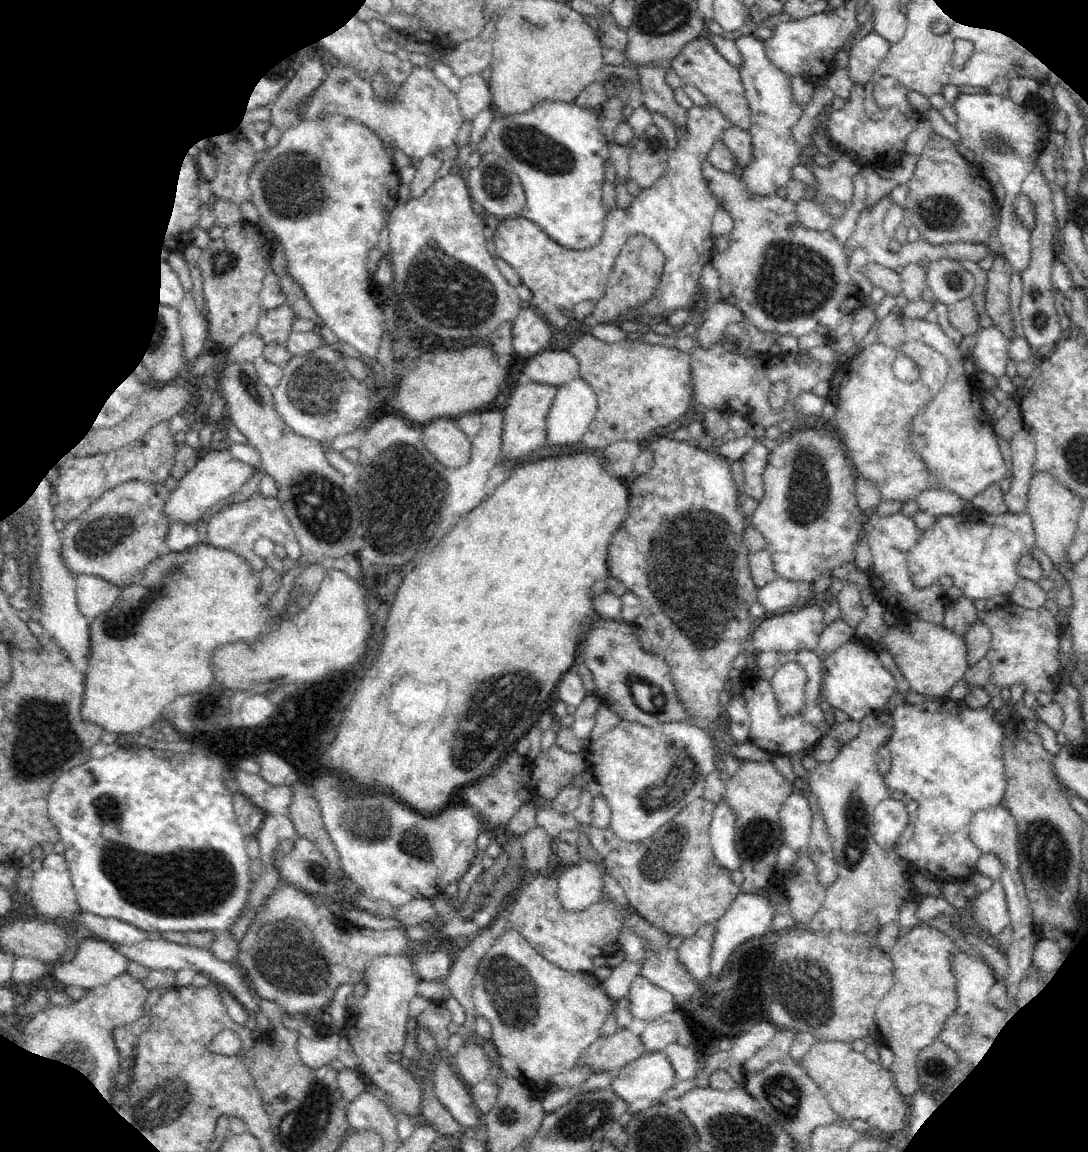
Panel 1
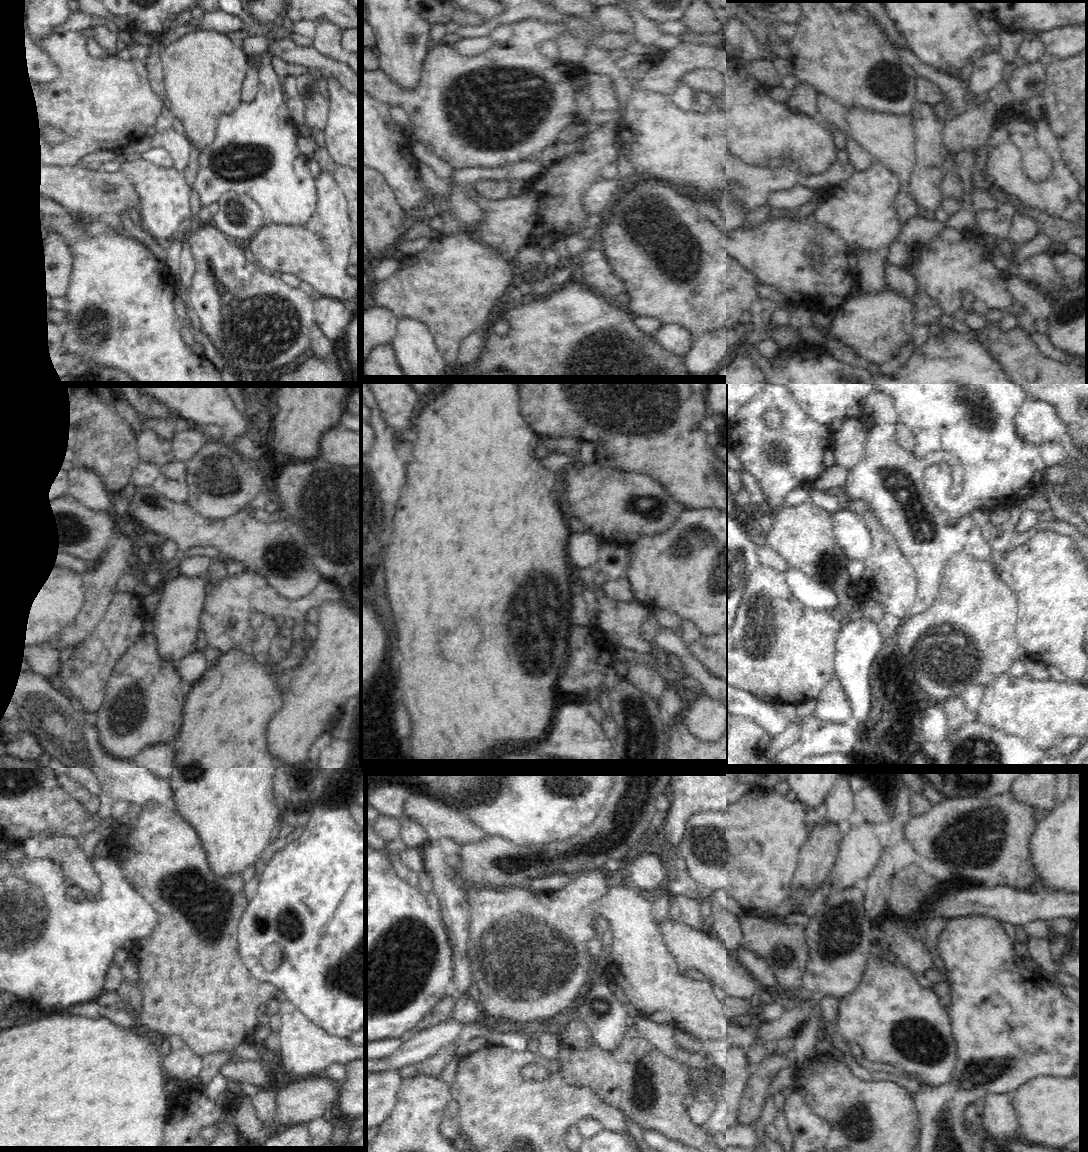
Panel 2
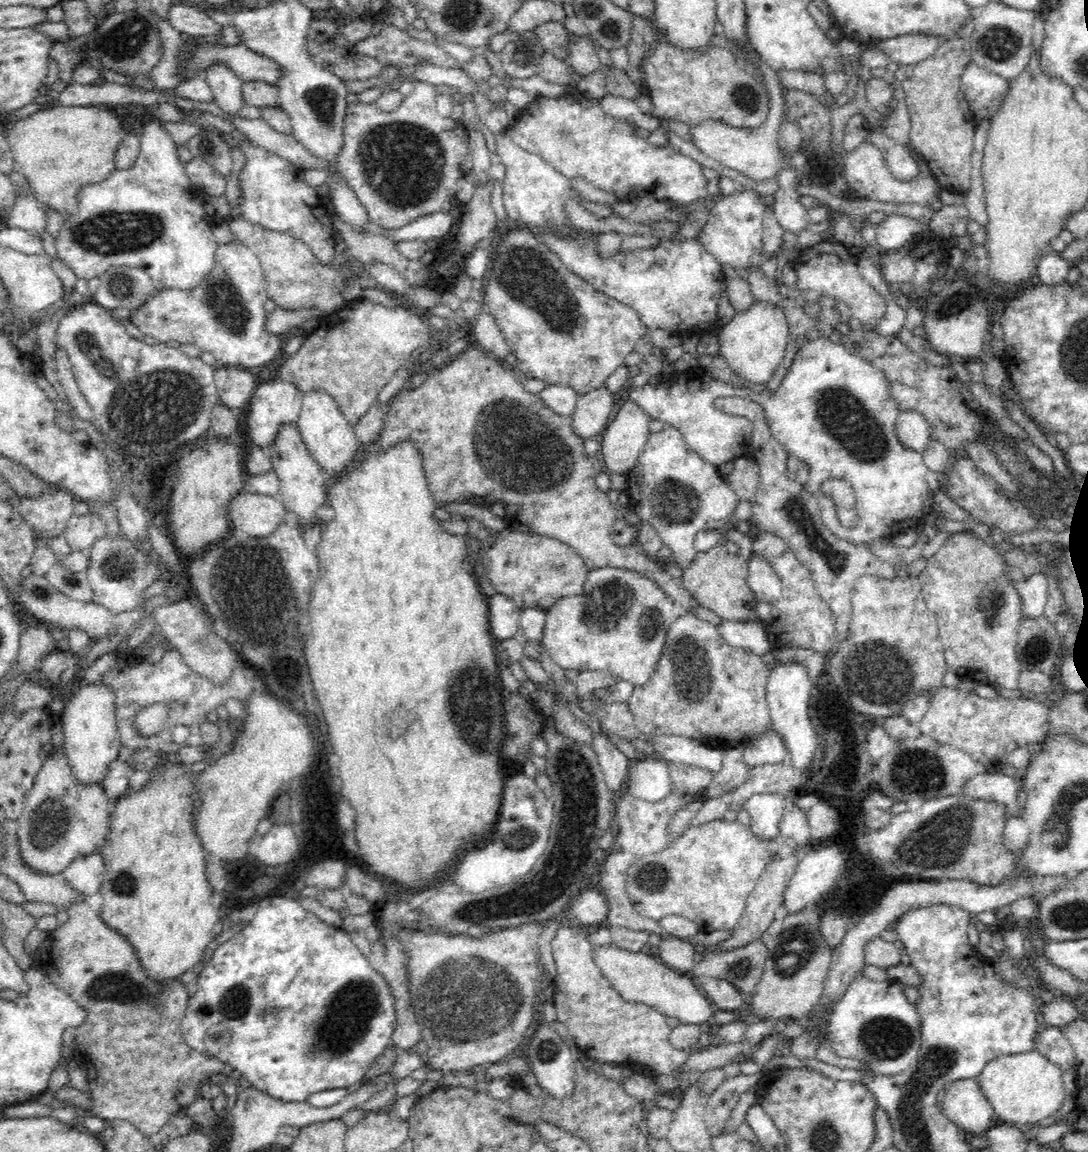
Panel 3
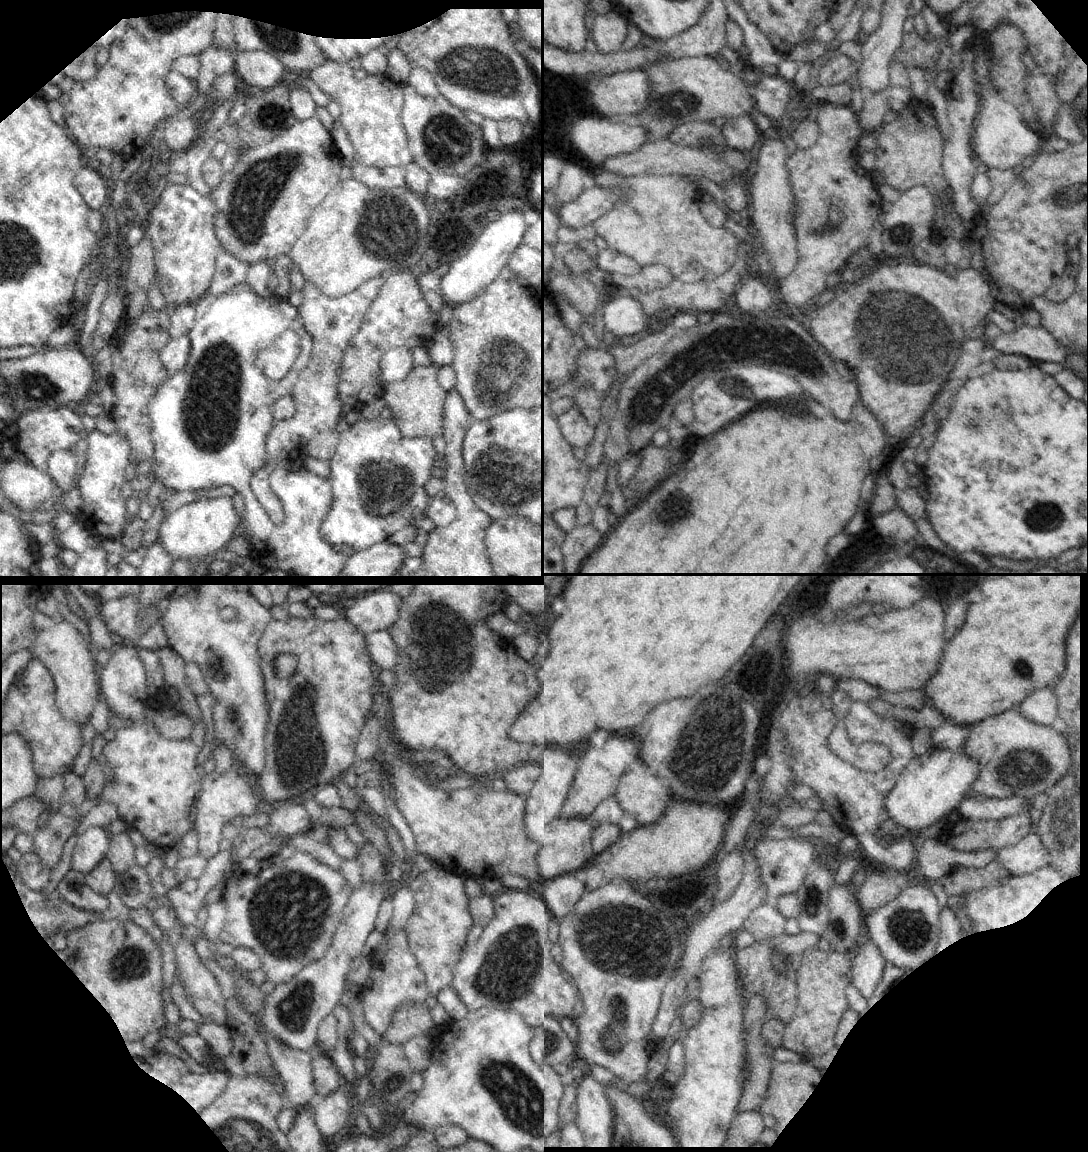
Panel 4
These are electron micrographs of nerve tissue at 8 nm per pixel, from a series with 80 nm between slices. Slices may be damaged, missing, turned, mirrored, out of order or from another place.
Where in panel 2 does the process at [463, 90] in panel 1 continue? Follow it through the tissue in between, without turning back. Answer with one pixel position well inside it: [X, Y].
[179, 147]

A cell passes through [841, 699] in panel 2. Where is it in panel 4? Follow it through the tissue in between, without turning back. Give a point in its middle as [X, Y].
[536, 265]

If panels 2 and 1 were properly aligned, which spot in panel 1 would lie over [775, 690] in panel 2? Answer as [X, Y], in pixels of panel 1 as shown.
[647, 909]

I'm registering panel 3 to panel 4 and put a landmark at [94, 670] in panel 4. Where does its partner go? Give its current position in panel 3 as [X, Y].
[711, 158]

